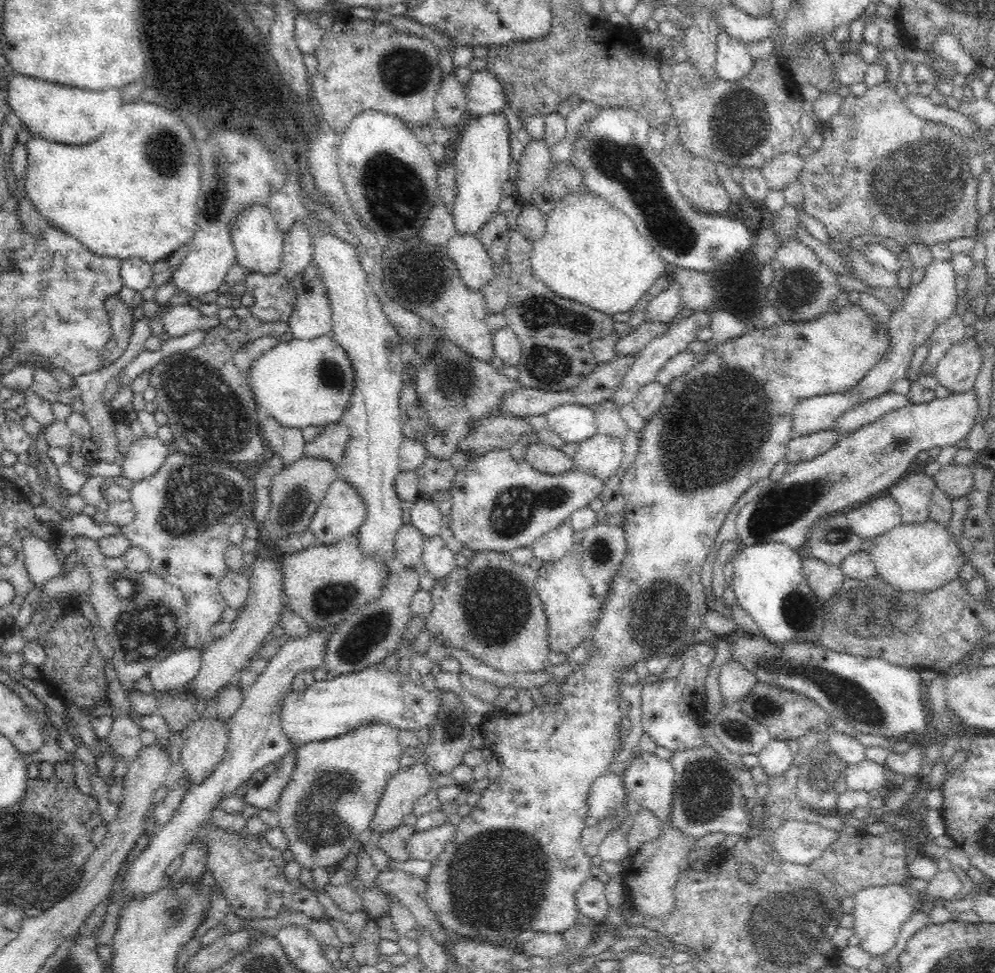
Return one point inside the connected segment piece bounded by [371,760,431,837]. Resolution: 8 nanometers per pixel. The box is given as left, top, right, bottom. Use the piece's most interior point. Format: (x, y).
(409, 785)

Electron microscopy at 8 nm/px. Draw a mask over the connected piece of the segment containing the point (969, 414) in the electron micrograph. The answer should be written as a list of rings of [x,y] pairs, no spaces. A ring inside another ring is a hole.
[[[974,391],[963,392],[960,394],[952,393],[948,398],[937,398],[930,402],[930,404],[913,404],[909,403],[908,406],[900,408],[886,416],[882,416],[882,419],[876,420],[872,424],[860,428],[860,430],[849,434],[848,436],[842,437],[828,452],[813,458],[812,460],[807,460],[805,463],[798,463],[794,465],[789,471],[787,471],[783,477],[777,483],[771,483],[766,489],[761,492],[761,495],[751,500],[743,506],[736,518],[736,540],[741,547],[747,547],[753,544],[764,544],[769,542],[784,543],[786,546],[793,548],[793,550],[802,550],[798,546],[807,546],[809,534],[811,528],[817,523],[818,519],[824,519],[826,517],[831,517],[837,514],[845,514],[852,509],[855,509],[858,506],[862,506],[878,496],[883,496],[887,494],[889,488],[894,486],[899,480],[902,480],[908,474],[908,467],[916,460],[916,456],[920,452],[926,452],[926,450],[932,450],[932,448],[937,448],[937,446],[951,446],[958,444],[963,438],[967,438],[969,431],[975,426],[975,421],[979,417],[979,405],[978,400],[976,399],[976,394]]]

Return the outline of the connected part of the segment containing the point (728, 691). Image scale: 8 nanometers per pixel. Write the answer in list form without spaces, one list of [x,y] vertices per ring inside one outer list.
[[[733,658],[728,660],[720,668],[719,684],[723,698],[729,698],[732,702],[739,702],[742,696],[752,690],[757,683],[754,674],[748,670],[741,662]]]

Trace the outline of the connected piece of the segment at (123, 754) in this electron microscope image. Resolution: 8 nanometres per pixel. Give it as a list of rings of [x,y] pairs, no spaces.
[[[129,715],[115,716],[112,730],[105,738],[106,743],[112,748],[112,753],[120,756],[122,760],[130,762],[143,748],[138,732],[140,727]]]

